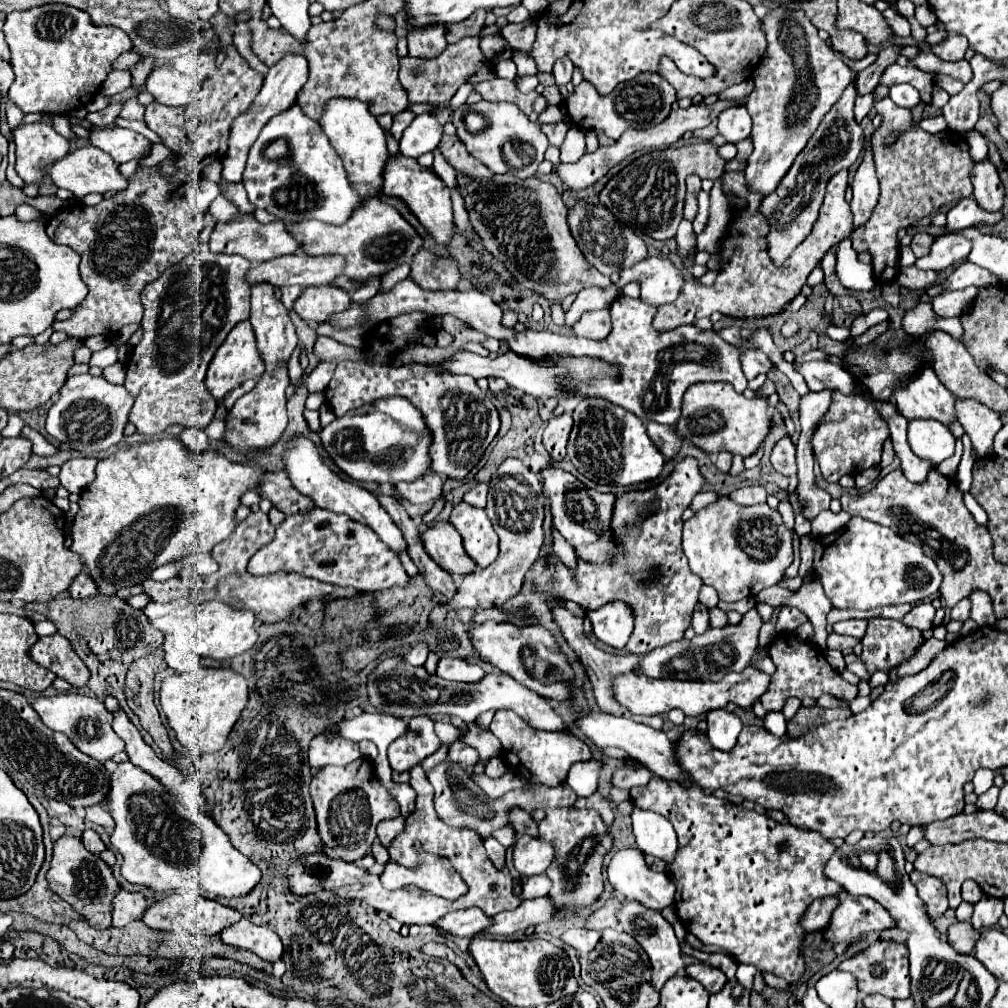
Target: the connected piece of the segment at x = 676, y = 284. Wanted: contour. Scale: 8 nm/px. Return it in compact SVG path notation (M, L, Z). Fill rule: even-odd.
M648 257L624 269L618 281L614 281L614 289L620 291L628 281L640 281L642 287L640 299L656 307L664 303L672 303L684 285L682 271L676 269L672 261L662 257Z

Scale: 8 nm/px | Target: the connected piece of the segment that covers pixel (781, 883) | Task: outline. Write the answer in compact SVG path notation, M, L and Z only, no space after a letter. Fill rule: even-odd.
M652 777L650 785L636 787L630 793L636 807L664 815L676 829L678 851L668 867L668 877L676 885L676 915L682 925L704 945L730 951L738 963L750 963L788 983L798 981L806 969L800 953L804 939L800 917L816 897L840 893L840 885L828 881L822 873L824 861L828 861L836 847L816 831L800 829L790 823L782 825L768 815L744 809L728 799L706 795L700 787L684 789L682 785L672 785L672 781ZM780 845L788 845L788 849L782 851Z

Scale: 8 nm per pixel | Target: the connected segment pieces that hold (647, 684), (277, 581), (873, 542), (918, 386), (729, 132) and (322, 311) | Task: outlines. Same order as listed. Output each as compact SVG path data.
M746 667L742 673L728 673L718 683L696 683L696 681L652 681L650 677L640 677L632 671L616 677L614 695L616 699L630 709L634 715L664 715L670 709L682 709L684 715L700 717L708 711L722 709L728 703L734 703L742 709L752 709L754 703L768 691L770 675L760 673L754 667Z
M258 511L258 537L254 537L254 533L248 533L246 523L240 523L220 545L216 545L212 549L212 559L218 563L216 573L212 573L208 577L200 577L198 573L194 573L192 569L186 567L176 577L162 581L162 583L146 579L142 583L144 593L156 603L176 603L176 605L204 603L210 599L218 599L218 601L226 601L238 609L252 609L254 615L264 623L276 623L276 621L284 619L292 609L296 609L298 605L302 605L314 597L324 599L332 591L332 585L328 585L328 583L304 577L300 573L270 573L270 575L256 577L246 571L250 557L272 539L274 539L272 523L268 521L268 517L262 511Z
M852 517L850 523L816 543L814 573L838 609L874 609L884 605L918 603L938 593L942 573L918 545L896 535L890 527Z
M924 369L922 373L918 373L908 387L896 389L894 397L896 407L908 421L934 419L946 427L958 421L954 397L940 383L932 369Z
M728 107L726 111L722 111L718 117L718 131L730 143L738 143L746 139L752 131L752 119L746 107Z
M332 285L308 287L294 305L294 311L308 323L326 323L332 313L342 313L350 307L350 295Z

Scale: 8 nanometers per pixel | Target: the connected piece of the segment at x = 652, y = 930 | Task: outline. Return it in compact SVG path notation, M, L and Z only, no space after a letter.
M628 901L624 905L624 909L618 913L620 919L620 927L630 933L634 939L638 939L638 943L642 945L642 949L648 953L650 963L652 963L652 987L656 991L660 991L664 987L664 983L668 979L672 979L674 975L678 975L680 971L684 973L686 963L680 951L680 943L674 935L672 925L662 917L662 913L656 913L652 909L644 909L642 905L636 905L636 901Z

